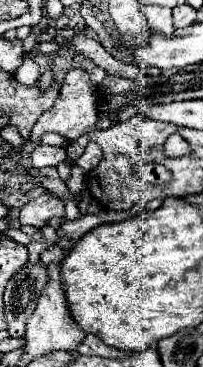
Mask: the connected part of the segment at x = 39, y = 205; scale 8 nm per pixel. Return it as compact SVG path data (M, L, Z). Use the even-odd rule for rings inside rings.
M43 194L43 196L27 202L21 208L19 222L41 228L41 226L49 224L49 220L53 220L53 218L63 218L63 214L65 214L65 210L63 210L61 200L55 194Z

